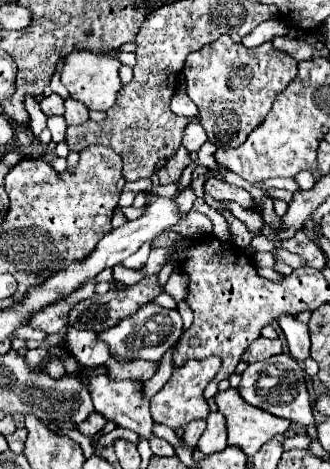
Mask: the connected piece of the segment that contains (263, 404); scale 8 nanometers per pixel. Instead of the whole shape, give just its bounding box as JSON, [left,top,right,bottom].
[238,353,314,427]

